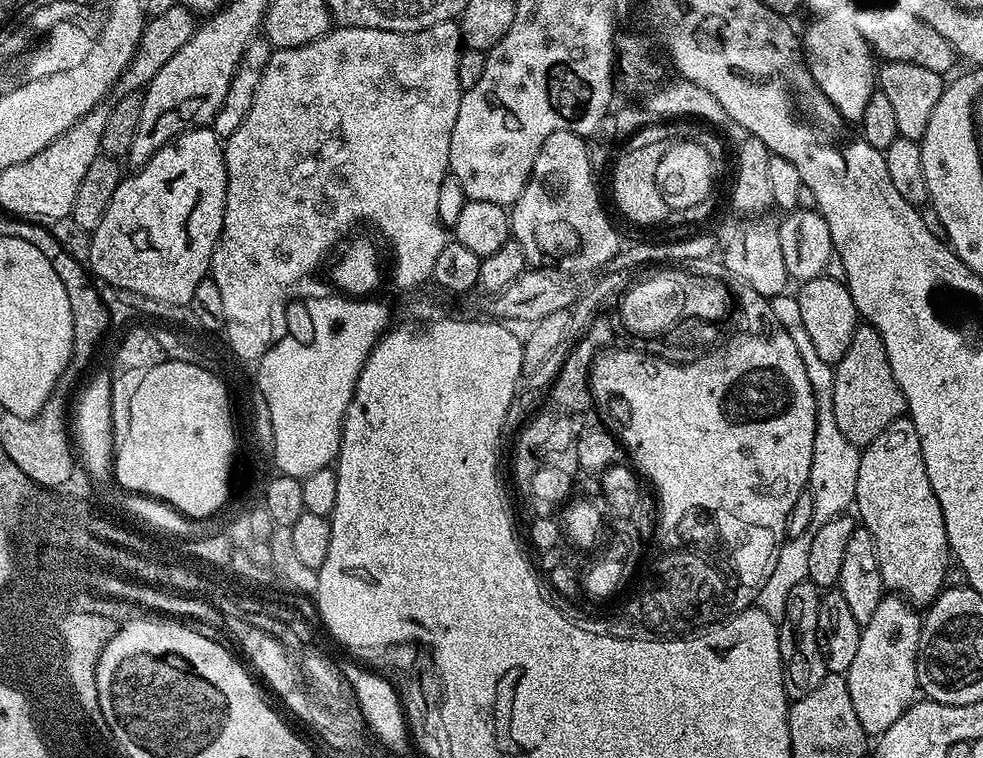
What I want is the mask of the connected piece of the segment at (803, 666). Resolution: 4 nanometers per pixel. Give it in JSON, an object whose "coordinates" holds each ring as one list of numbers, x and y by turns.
{"coordinates":[[811,580,798,582,798,586,790,589,790,594,786,597,784,616,778,622,784,689,789,701,806,698,806,694,811,694,817,688,818,682,822,682,822,678,826,675,825,655,821,649,818,634,818,606,821,595,821,589,817,588]]}

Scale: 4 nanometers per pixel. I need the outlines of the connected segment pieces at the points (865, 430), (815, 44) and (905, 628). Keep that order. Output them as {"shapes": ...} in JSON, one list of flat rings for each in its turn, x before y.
{"shapes":[[[861,323,854,330,854,338,850,338,850,350,834,366,834,422,838,422,838,430,854,446,863,449,890,422,901,419,905,415,904,395,894,382,894,374,890,370,890,358,886,358,886,346,882,346,882,338,878,330,871,324]],[[841,6,812,18,808,29,802,32,802,47,804,61,814,82,818,82,818,90,834,102,844,120,858,122,870,102,870,94,878,88,878,60,862,34,858,34,852,12,846,8]],[[885,594,874,609,870,622,860,629,858,651,846,673,850,686,850,702,854,702,854,714,862,722,862,730,872,738,878,738,902,714,918,696,916,655,920,641,922,616,913,605,899,594]]]}

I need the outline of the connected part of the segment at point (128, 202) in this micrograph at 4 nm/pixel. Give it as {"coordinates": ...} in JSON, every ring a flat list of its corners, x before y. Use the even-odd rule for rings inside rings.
{"coordinates":[[208,126,191,128,159,148,133,172,133,176,121,179,114,198,110,198,110,206,106,206,106,214,102,214,102,222,90,233,87,267,97,281,105,280,121,293,134,291,162,303,191,305,198,282,209,275,212,255,222,234,226,166,221,137]]}

